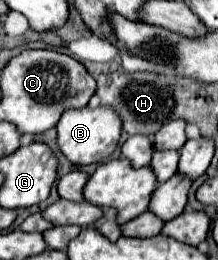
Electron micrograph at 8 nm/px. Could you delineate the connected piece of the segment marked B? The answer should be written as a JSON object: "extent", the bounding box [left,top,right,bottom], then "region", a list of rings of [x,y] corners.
{"extent":[56,106,122,166],"region":[[[98,106],[98,108],[80,108],[80,110],[66,110],[56,124],[58,130],[58,148],[60,152],[76,166],[84,164],[94,164],[94,162],[104,162],[118,146],[120,132],[122,132],[122,122],[118,114],[108,108],[108,106]]]}

